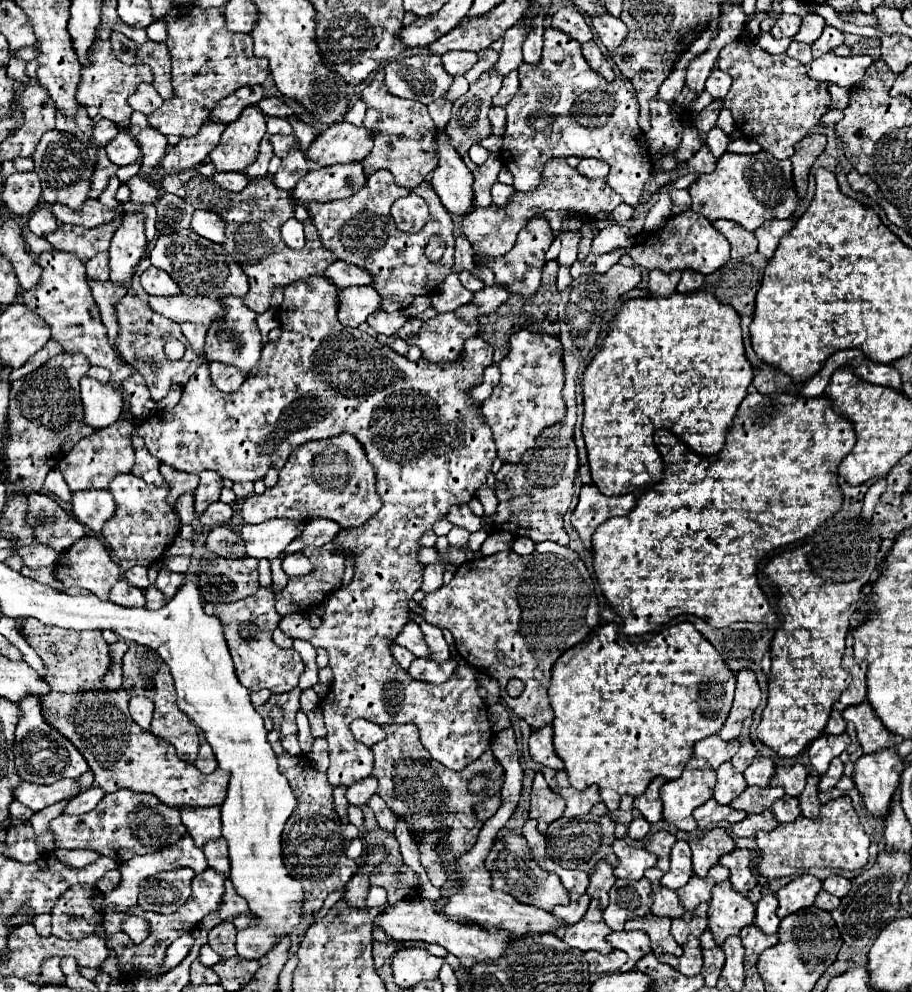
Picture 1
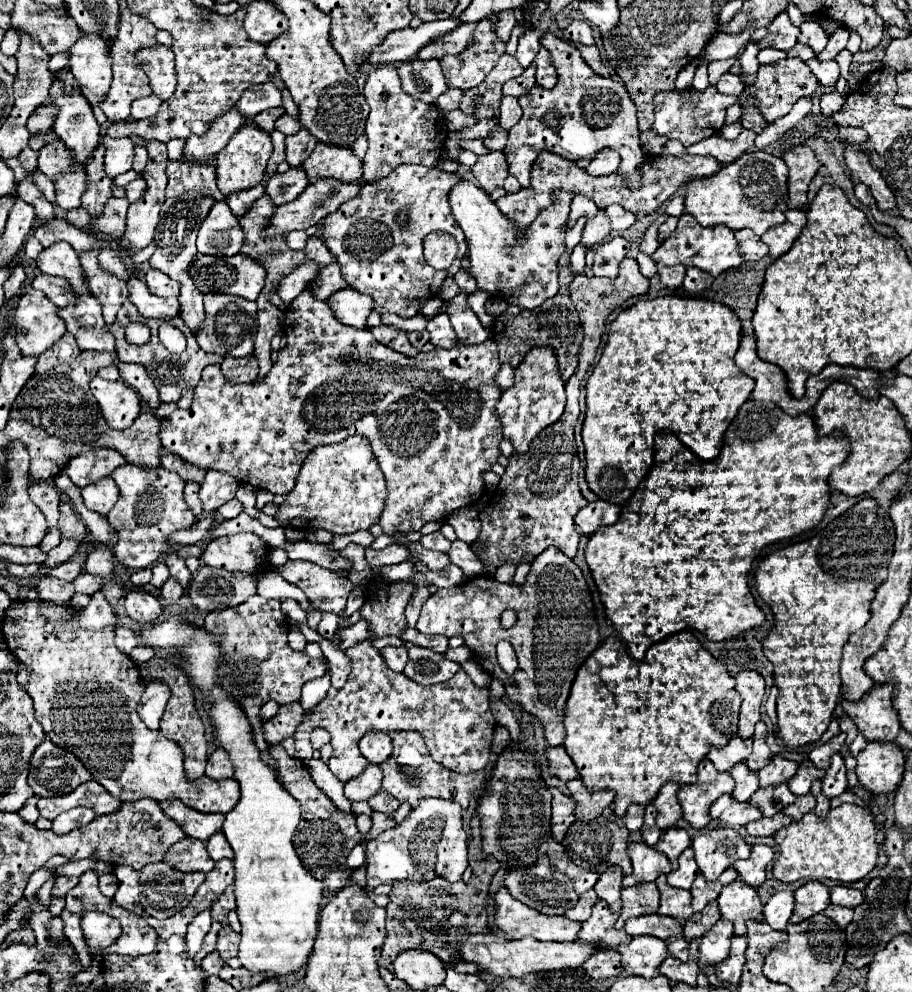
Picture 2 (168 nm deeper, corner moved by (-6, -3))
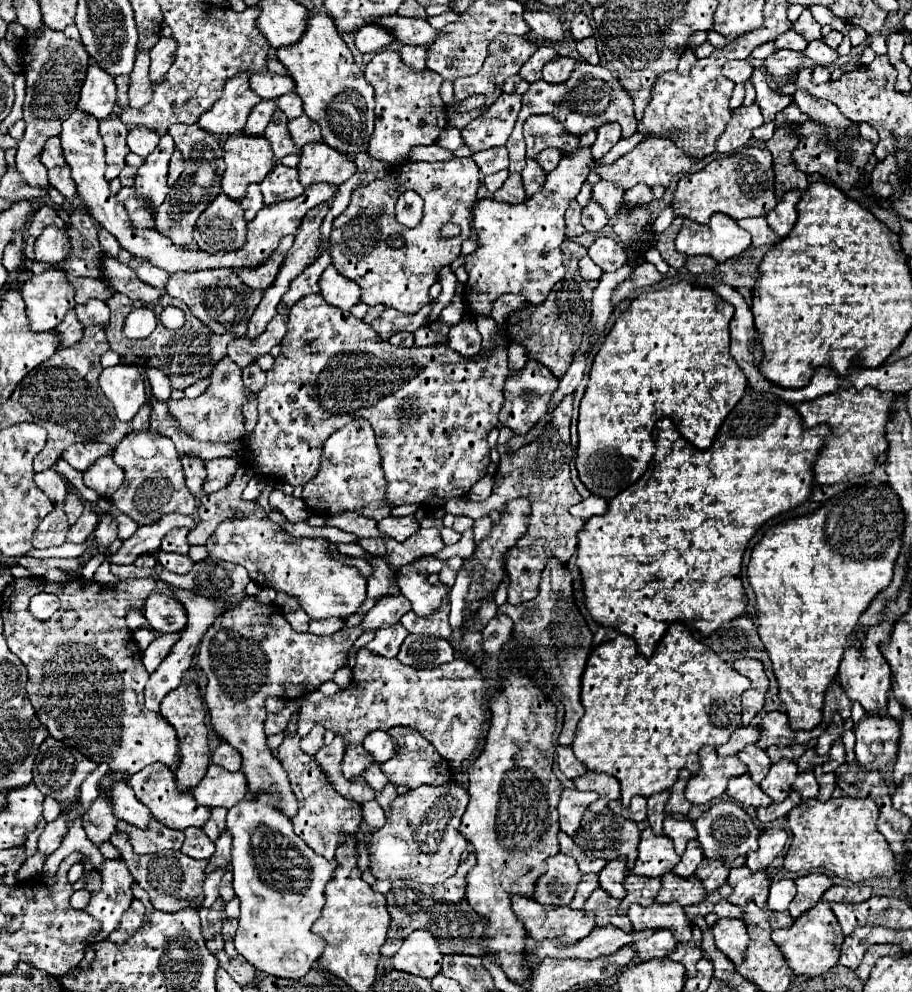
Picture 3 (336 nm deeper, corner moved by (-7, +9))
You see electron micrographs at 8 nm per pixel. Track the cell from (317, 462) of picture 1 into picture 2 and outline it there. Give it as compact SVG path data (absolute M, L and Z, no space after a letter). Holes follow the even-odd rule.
M350 436L344 442L332 446L314 448L298 476L294 490L286 496L276 518L282 528L296 528L304 532L328 530L332 534L352 534L358 530L370 530L378 524L378 516L384 510L386 480L372 454L368 438Z

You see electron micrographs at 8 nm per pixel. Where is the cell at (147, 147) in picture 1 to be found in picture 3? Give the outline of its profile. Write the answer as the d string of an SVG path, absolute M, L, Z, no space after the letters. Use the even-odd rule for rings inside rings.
M161 136L157 148L145 158L145 164L137 170L135 192L143 198L151 210L157 210L167 196L167 168L173 154L173 138Z

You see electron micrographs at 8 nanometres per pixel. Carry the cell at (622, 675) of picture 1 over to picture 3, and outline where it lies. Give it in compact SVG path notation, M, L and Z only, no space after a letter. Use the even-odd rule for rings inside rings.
M675 622L667 628L665 636L661 638L659 646L655 648L653 656L651 658L643 658L637 648L635 648L635 642L629 638L629 636L623 636L619 634L615 640L609 640L609 642L603 642L599 644L589 660L587 660L587 666L585 666L585 672L583 672L583 678L581 678L581 704L585 708L585 716L579 720L577 724L577 732L575 732L575 738L573 738L573 752L575 756L585 764L585 768L593 770L593 772L607 772L611 776L615 776L621 784L621 804L627 808L631 798L633 796L653 796L653 794L659 794L663 790L669 790L675 780L677 780L677 774L681 768L687 768L691 774L697 774L697 766L699 766L699 758L697 758L697 752L701 746L705 744L711 744L711 746L721 746L729 740L729 736L733 734L733 730L737 730L741 726L741 694L749 688L749 678L741 676L735 668L731 668L727 662L723 662L717 654L713 654L713 650L709 650L709 646L701 644L699 640L693 638L691 630L681 624L681 622Z

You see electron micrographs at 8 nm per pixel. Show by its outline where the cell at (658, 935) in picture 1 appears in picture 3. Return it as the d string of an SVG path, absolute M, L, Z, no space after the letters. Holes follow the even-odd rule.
M677 902L669 904L651 904L651 906L641 906L641 904L631 904L627 912L633 930L657 930L657 928L667 928L677 942L689 942L691 938L691 922L685 916L685 910Z

